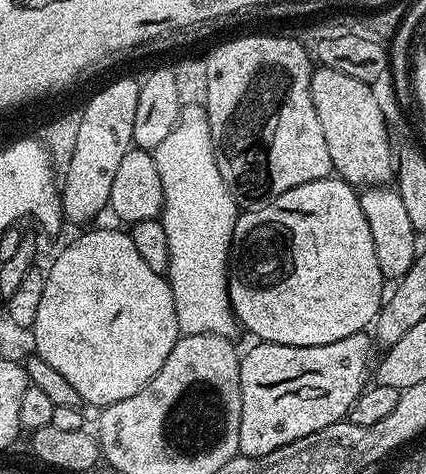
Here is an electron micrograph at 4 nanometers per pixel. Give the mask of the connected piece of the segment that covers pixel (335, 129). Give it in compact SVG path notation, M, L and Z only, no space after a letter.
M316 66L311 72L309 97L313 97L313 109L317 109L317 121L321 121L321 130L325 136L325 145L329 148L329 157L334 174L344 179L356 189L381 187L392 182L396 174L396 156L393 154L391 139L387 136L389 124L384 104L374 95L372 84L357 81L357 77L348 77L337 73L337 69Z

